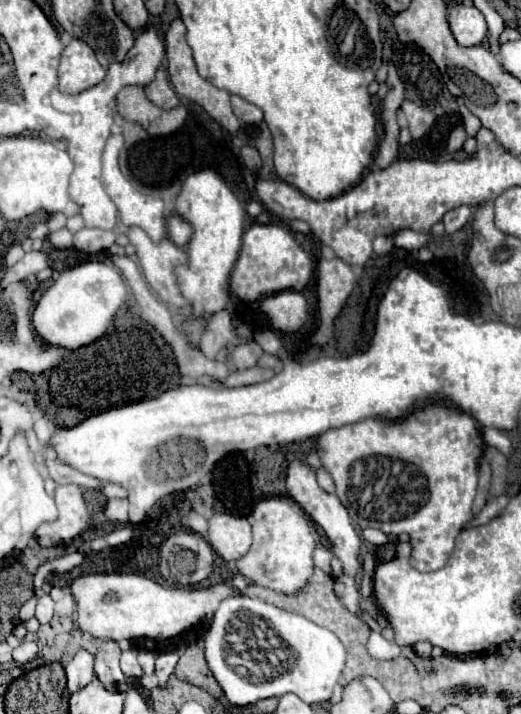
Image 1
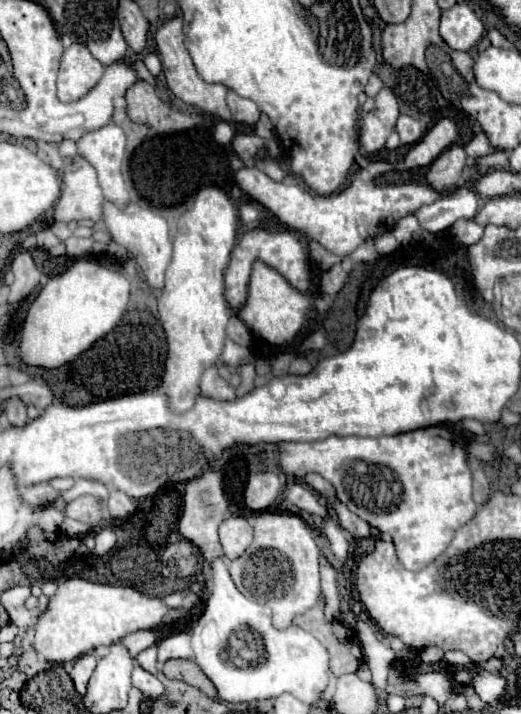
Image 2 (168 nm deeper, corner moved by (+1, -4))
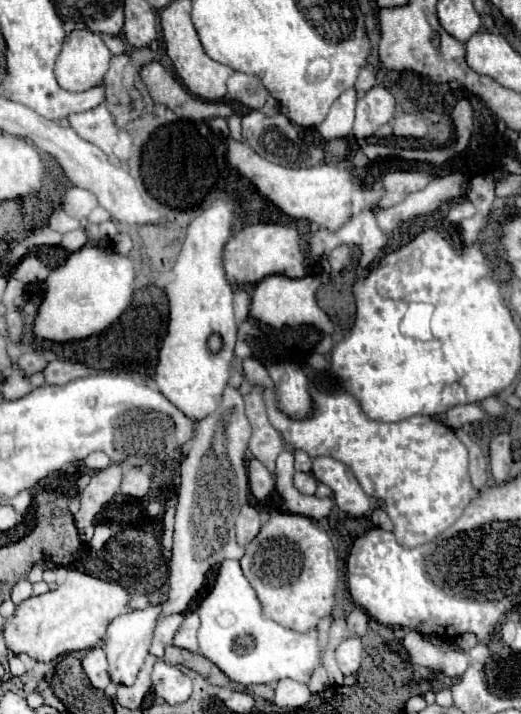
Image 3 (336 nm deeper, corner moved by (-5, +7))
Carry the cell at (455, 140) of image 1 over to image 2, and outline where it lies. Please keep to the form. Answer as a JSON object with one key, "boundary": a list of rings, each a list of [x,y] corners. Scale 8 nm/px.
{"boundary":[[[453,145],[433,161],[423,181],[435,191],[445,191],[449,187],[455,187],[461,183],[461,171],[465,163],[467,163],[467,155],[463,147]]]}

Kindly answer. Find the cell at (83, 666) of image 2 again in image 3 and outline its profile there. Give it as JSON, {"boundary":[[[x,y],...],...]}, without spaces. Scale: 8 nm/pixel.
{"boundary":[[[101,648],[87,650],[87,654],[83,656],[83,670],[85,670],[87,678],[91,680],[91,684],[99,690],[105,690],[105,686],[111,682],[109,674],[107,674],[105,652]]]}

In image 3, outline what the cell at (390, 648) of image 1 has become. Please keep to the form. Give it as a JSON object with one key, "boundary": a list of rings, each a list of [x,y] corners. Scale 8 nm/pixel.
{"boundary":[[[297,472],[297,474],[295,474],[295,488],[297,488],[301,494],[315,494],[315,490],[317,490],[317,480],[313,478],[313,474]]]}

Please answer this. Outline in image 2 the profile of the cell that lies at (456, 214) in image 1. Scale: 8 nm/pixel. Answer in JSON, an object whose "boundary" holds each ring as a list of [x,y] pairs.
{"boundary":[[[461,185],[447,195],[441,195],[437,201],[419,207],[413,215],[419,219],[419,225],[425,231],[439,233],[459,219],[473,219],[475,213],[477,195],[467,185]]]}

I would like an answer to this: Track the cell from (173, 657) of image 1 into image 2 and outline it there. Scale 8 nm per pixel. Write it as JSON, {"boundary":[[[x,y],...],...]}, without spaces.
{"boundary":[[[171,633],[159,641],[159,663],[165,663],[167,659],[193,659],[189,633]]]}

